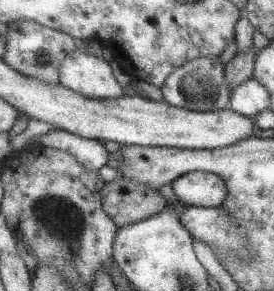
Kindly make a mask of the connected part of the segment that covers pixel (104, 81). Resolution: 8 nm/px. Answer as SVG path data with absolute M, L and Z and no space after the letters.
M76 48L59 67L60 84L91 98L122 97L123 87L111 70L113 63Z

